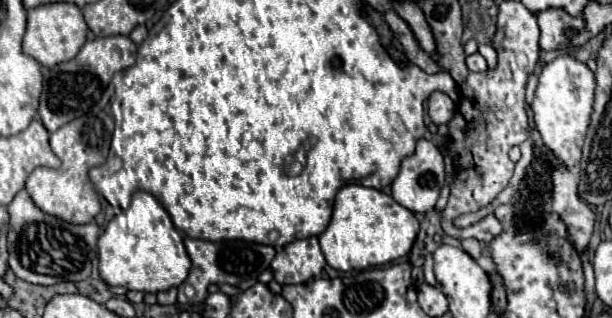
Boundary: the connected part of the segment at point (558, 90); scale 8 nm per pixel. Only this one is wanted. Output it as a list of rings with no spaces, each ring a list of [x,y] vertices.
[[[569,54],[557,56],[553,62],[545,64],[539,74],[539,86],[531,102],[535,126],[541,132],[545,148],[549,148],[555,158],[559,158],[567,168],[581,160],[581,146],[591,122],[595,100],[595,74],[587,64],[575,60]]]

